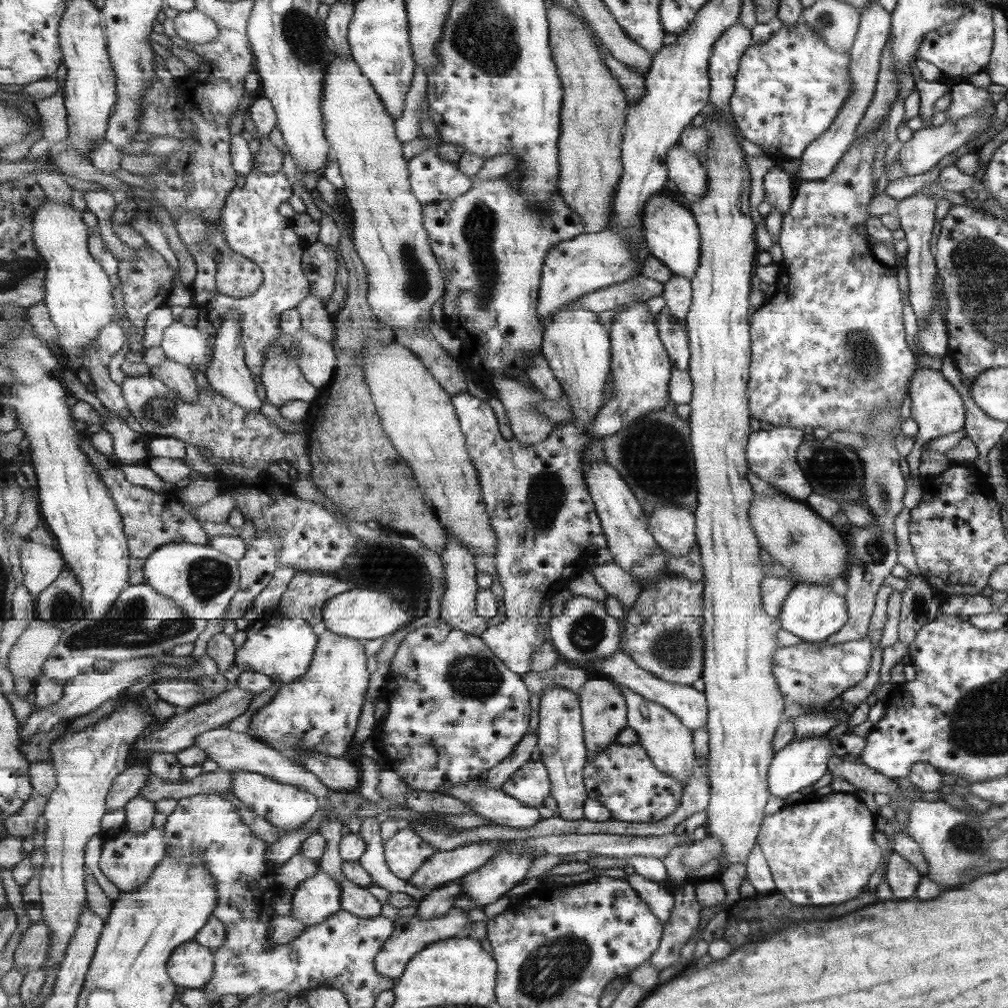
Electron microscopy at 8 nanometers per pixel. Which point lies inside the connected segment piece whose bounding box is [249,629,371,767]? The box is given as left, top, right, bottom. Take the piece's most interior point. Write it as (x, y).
(317, 713)

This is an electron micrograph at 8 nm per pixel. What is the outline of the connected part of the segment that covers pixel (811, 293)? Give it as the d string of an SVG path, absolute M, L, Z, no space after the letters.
M887 115L868 134L853 141L840 161L835 164L831 174L821 180L801 181L793 195L790 209L783 215L778 234L777 244L781 248L782 259L776 265L778 270L777 281L773 284L773 294L765 299L763 306L750 318L752 324L752 363L750 366L750 410L752 418L759 420L763 426L787 426L791 428L824 428L825 432L847 430L853 434L865 434L870 430L869 417L875 409L883 407L900 407L905 398L905 389L908 388L909 376L913 375L915 358L909 346L905 344L903 332L903 318L901 318L901 294L895 282L895 274L891 274L888 266L879 264L867 244L867 233L855 231L858 224L864 226L870 217L867 207L873 198L873 154L875 148L883 142L887 130Z

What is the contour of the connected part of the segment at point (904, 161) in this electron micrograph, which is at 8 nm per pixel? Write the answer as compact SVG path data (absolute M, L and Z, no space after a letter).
M999 93L992 95L990 106L980 108L980 110L976 110L976 112L972 112L972 114L956 120L956 122L945 120L942 124L939 124L939 126L932 126L931 128L922 126L919 130L915 131L907 142L900 144L898 155L896 156L901 170L904 172L904 176L913 176L927 172L940 158L943 158L945 154L950 154L959 148L959 146L965 144L966 140L973 133L982 132L990 116L994 115L994 105L999 98L1001 98L1001 94Z

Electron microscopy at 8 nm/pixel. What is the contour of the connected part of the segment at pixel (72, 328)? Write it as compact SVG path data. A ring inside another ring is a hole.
M46 197L46 202L34 214L34 239L40 255L44 256L47 266L46 300L49 313L57 330L59 330L59 346L67 353L69 361L79 368L84 362L85 347L93 345L101 330L115 320L115 300L113 300L113 286L109 275L105 273L102 264L91 254L91 229L83 222L81 212L71 204L59 204Z

